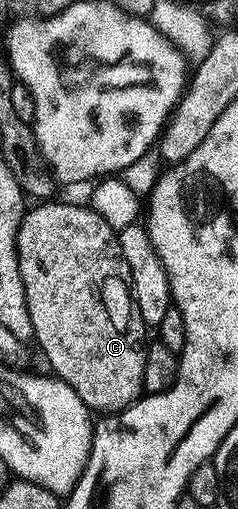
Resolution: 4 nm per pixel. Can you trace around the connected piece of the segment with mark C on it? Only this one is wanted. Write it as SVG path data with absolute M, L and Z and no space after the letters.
M40 202L29 207L20 220L20 227L16 229L16 257L18 258L18 270L22 278L22 286L26 294L26 310L30 310L30 322L32 323L32 334L34 344L44 351L44 356L48 359L48 364L53 373L59 379L65 380L71 388L82 398L82 402L93 413L96 414L119 414L123 408L130 407L135 400L140 399L144 392L142 374L144 373L146 351L146 339L144 331L146 325L141 316L136 315L132 302L130 284L126 276L126 268L120 259L120 241L117 229L111 228L90 206L84 208L80 204L56 204L57 202Z

